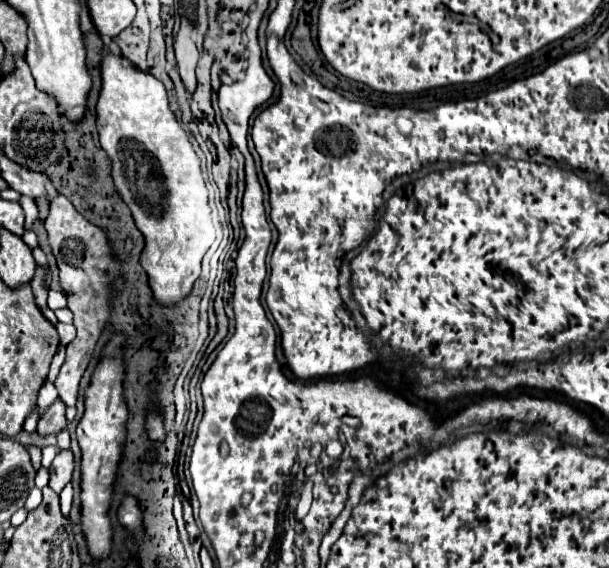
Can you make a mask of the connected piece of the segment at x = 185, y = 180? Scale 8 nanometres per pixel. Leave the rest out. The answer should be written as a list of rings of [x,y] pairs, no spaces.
[[[110,48],[104,52],[102,60],[102,90],[96,104],[96,124],[100,132],[100,144],[112,160],[114,184],[132,210],[138,230],[146,238],[146,248],[140,256],[140,264],[150,278],[150,288],[158,304],[176,304],[188,296],[192,284],[200,276],[200,262],[214,242],[214,226],[208,206],[208,190],[200,170],[200,158],[194,152],[188,134],[178,124],[174,112],[168,106],[166,88],[152,74],[138,68],[124,68],[122,56],[112,54]]]

